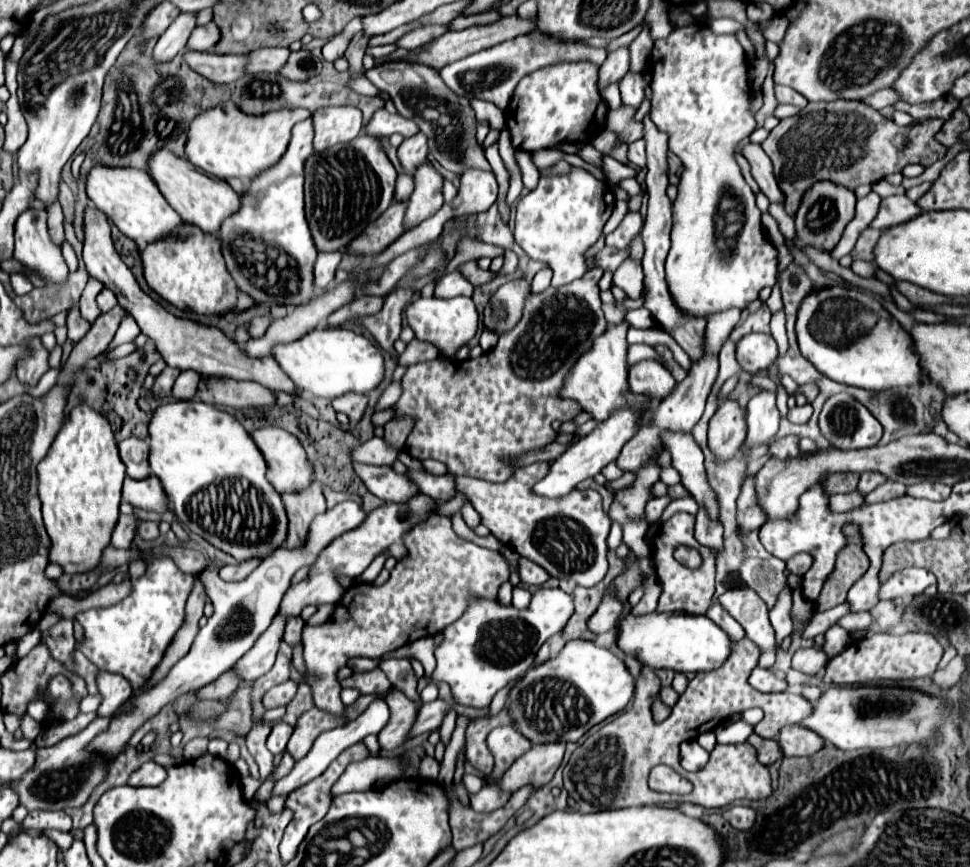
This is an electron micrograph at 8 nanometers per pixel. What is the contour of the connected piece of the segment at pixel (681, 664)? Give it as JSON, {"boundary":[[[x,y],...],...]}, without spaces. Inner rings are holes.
{"boundary":[[[627,613],[617,623],[617,647],[635,657],[641,665],[653,669],[673,669],[681,673],[689,671],[711,671],[723,665],[731,653],[733,643],[727,633],[723,633],[711,619],[705,615],[687,615],[687,613],[657,613],[651,615],[633,615]]]}

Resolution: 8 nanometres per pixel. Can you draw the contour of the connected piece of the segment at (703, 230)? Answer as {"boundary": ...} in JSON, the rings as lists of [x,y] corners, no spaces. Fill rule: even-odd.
{"boundary":[[[689,25],[673,29],[667,39],[655,41],[653,61],[661,61],[661,69],[653,71],[651,79],[651,119],[669,135],[669,149],[679,155],[685,167],[673,203],[671,249],[665,263],[671,297],[681,307],[679,311],[703,319],[731,307],[745,309],[759,297],[763,287],[773,287],[779,275],[779,253],[763,233],[755,195],[733,159],[737,143],[755,129],[755,117],[749,113],[751,91],[747,85],[745,49],[735,35],[715,35],[701,25]]]}

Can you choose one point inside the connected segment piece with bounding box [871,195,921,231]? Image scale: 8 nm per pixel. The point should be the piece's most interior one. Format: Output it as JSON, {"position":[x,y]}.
{"position":[893,210]}

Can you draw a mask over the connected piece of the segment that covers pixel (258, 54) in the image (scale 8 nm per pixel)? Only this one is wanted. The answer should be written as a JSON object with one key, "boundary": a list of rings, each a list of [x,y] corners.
{"boundary":[[[271,47],[271,49],[257,49],[249,53],[249,73],[277,73],[283,63],[287,63],[287,55],[291,55],[285,47]]]}

